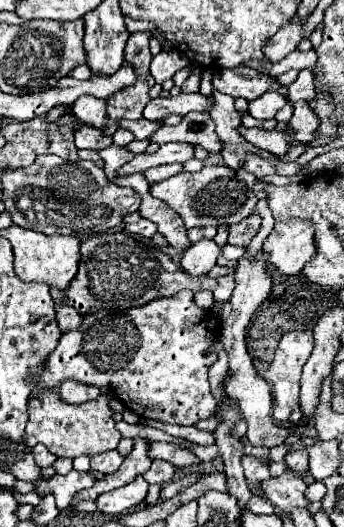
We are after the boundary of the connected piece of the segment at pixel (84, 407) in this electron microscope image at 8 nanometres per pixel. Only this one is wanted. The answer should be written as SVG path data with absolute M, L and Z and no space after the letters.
M38 390L28 398L28 424L22 440L30 448L44 444L54 456L72 460L82 454L94 456L100 452L116 450L122 436L116 430L112 418L114 410L110 408L110 400L114 398L114 394L100 394L96 400L84 404L68 404L56 390Z

